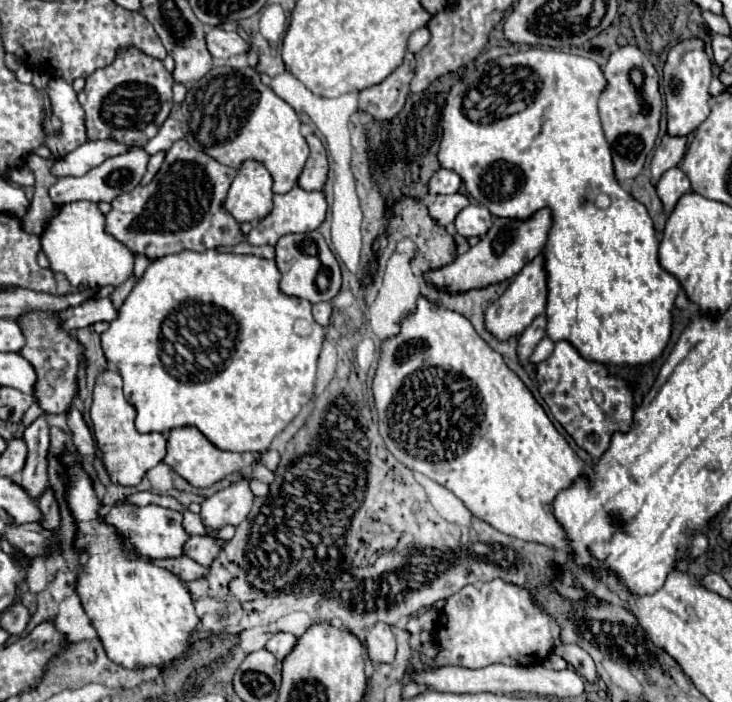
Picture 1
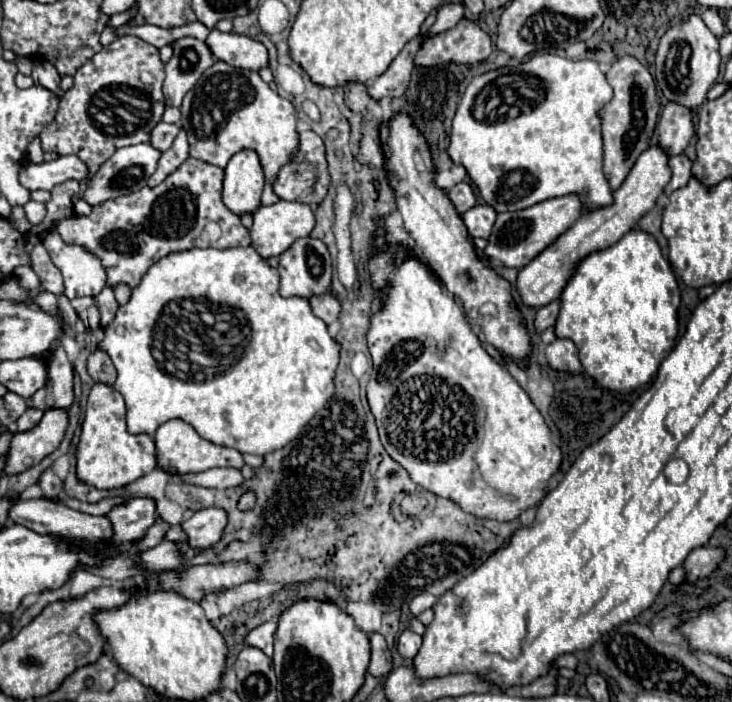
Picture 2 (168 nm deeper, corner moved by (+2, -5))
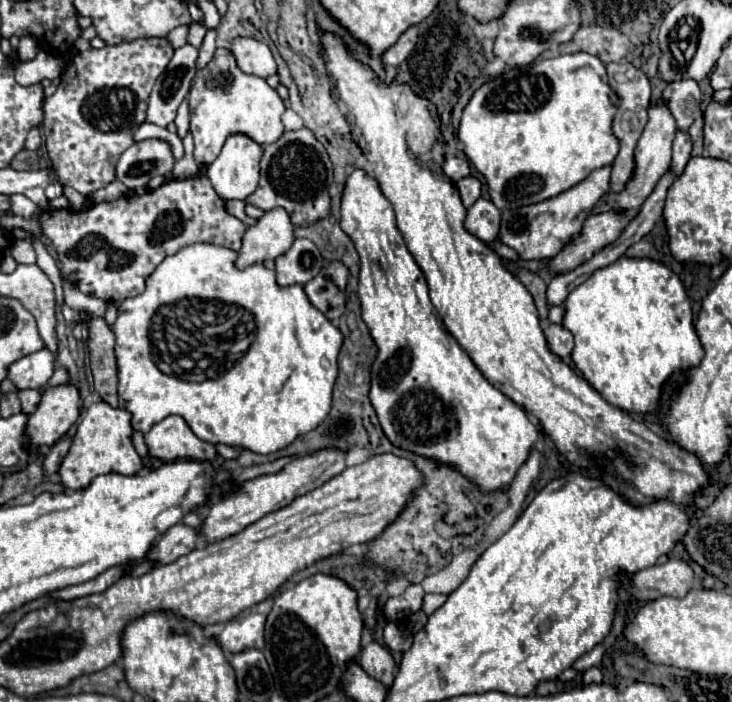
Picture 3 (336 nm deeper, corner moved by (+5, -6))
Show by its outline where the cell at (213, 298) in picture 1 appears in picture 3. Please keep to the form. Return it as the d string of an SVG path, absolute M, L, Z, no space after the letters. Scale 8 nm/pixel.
M187 245L175 255L165 257L157 269L147 277L147 287L141 295L125 299L119 305L119 317L111 325L115 333L115 359L117 359L117 377L119 377L119 405L127 409L133 419L131 425L135 431L147 433L155 423L163 421L169 415L179 415L187 421L191 431L209 443L223 443L237 449L249 449L253 453L269 455L291 445L299 435L315 429L331 409L331 393L333 383L337 379L337 355L343 343L343 335L337 327L329 323L329 319L317 311L301 285L295 287L279 287L275 283L275 273L265 269L261 263L249 265L245 269L237 267L237 251L219 245Z

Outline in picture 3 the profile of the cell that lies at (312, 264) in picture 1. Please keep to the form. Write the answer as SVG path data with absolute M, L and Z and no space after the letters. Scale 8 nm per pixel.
M295 239L291 249L275 259L277 285L305 285L319 275L323 257L311 239Z

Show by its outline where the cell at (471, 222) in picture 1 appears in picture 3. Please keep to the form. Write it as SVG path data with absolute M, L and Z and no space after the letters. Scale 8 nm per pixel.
M487 199L475 201L475 205L467 211L465 229L485 243L493 241L499 231L499 209Z

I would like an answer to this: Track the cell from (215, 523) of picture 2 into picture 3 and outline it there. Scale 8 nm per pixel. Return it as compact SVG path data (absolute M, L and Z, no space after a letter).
M177 523L175 527L167 529L161 535L161 539L157 541L157 547L149 553L149 557L155 559L157 565L173 563L181 555L187 555L187 553L191 553L195 549L197 537L199 537L197 529L193 529L193 527L185 525L185 523Z

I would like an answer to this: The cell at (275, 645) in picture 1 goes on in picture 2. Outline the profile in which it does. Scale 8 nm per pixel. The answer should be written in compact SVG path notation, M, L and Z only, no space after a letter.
M268 620L268 622L256 626L254 630L250 630L250 632L244 636L244 642L246 642L248 646L260 648L266 656L272 656L274 632L276 632L276 622L274 622L274 620Z

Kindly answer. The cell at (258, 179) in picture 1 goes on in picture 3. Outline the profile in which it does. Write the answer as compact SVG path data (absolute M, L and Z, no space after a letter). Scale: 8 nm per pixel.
M231 135L225 145L221 155L211 163L211 167L205 171L207 177L213 183L213 189L217 191L217 195L223 201L231 201L231 199L239 199L245 201L259 183L259 161L263 155L263 147L259 147L253 139L247 139L245 135Z

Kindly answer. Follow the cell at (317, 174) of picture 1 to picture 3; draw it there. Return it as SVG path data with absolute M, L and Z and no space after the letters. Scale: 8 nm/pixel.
M307 127L297 131L285 131L279 143L265 147L261 159L261 181L259 189L245 199L245 203L257 205L265 211L283 207L289 211L295 225L309 225L323 219L329 213L329 185L333 181L333 165L327 157L325 147L315 139Z

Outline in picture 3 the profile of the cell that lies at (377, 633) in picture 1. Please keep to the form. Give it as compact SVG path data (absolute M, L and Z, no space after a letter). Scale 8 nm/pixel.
M371 641L367 643L361 653L359 653L359 665L363 667L363 671L381 681L383 685L391 685L393 683L393 667L395 667L395 661L389 653L389 649L385 649L383 645L379 645L377 641Z

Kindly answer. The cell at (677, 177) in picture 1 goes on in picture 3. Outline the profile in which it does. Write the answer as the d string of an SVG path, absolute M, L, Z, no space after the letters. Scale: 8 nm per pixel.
M677 131L675 141L673 141L673 163L671 163L671 173L679 177L691 159L691 139L687 131Z

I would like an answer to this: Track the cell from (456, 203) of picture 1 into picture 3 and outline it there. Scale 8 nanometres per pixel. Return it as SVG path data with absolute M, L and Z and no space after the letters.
M463 177L455 185L459 189L459 195L461 195L461 201L463 201L465 209L469 209L481 197L481 183L475 177Z

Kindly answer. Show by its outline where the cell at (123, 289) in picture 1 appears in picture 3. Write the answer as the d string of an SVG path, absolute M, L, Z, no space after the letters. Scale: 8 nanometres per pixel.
M103 317L89 321L89 371L93 379L93 391L113 407L117 405L117 367L113 353L115 337Z

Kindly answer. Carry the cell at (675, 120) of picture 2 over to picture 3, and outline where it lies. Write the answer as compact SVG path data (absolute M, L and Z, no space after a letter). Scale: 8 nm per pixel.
M679 81L669 83L663 91L663 101L667 103L671 115L677 121L677 129L689 129L693 123L693 115L697 113L697 107L701 103L699 85L691 81Z

